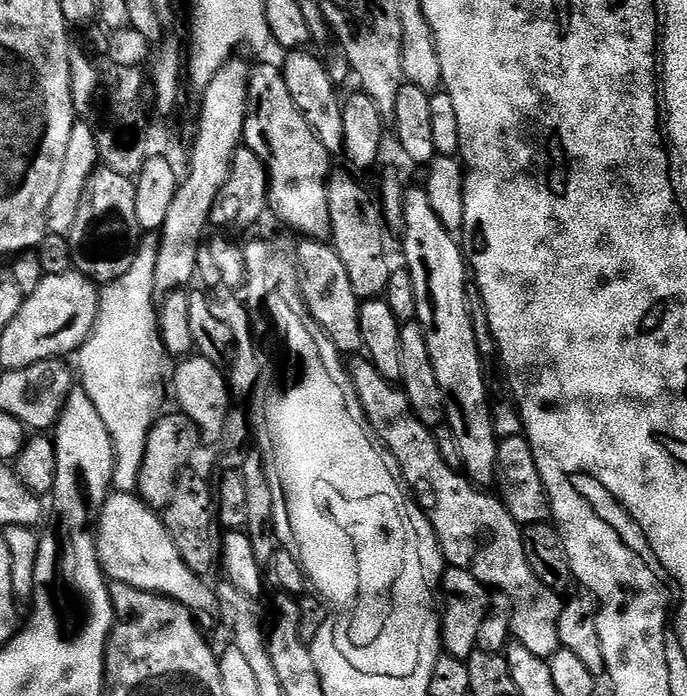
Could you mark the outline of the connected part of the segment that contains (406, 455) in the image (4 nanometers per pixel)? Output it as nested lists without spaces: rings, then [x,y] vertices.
[[[367,359],[353,360],[356,361],[350,364],[350,388],[360,403],[359,411],[364,412],[367,427],[400,467],[409,491],[433,527],[445,565],[474,574],[474,578],[489,590],[497,588],[505,592],[512,603],[511,639],[526,646],[530,654],[548,660],[561,649],[558,618],[562,600],[534,574],[534,570],[530,570],[522,526],[510,518],[510,510],[506,510],[499,495],[492,493],[491,496],[488,490],[473,484],[463,471],[455,472],[448,465],[449,457],[441,441],[437,437],[436,441],[432,437],[435,436],[433,429],[426,427],[418,414],[414,414],[403,387],[382,378]]]

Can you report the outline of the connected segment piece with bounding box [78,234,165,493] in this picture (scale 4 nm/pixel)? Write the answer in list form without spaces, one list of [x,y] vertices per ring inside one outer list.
[[[148,234],[141,239],[133,264],[124,271],[112,284],[103,285],[100,294],[100,318],[90,338],[81,346],[80,372],[78,368],[78,384],[84,393],[94,402],[94,410],[106,422],[106,430],[112,439],[116,465],[112,488],[117,492],[136,492],[138,470],[142,470],[142,454],[146,454],[146,438],[157,419],[156,412],[156,375],[160,372],[160,356],[165,355],[164,346],[160,342],[160,326],[158,323],[158,304],[152,301],[157,295],[154,282],[154,266],[158,266],[158,250],[160,238],[156,234]]]

